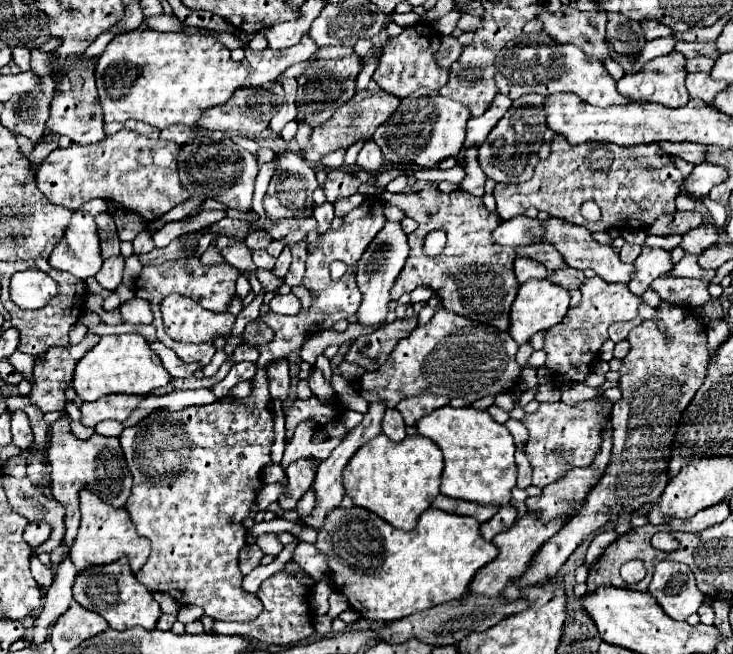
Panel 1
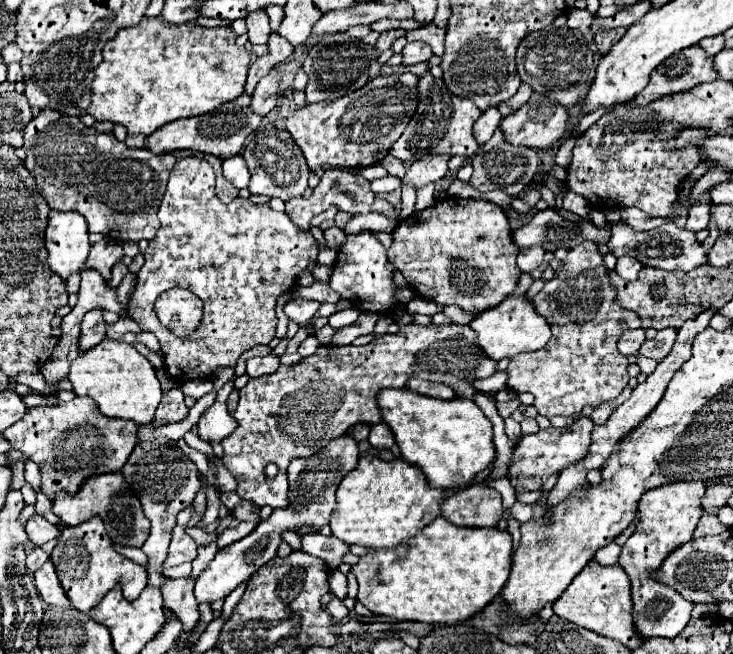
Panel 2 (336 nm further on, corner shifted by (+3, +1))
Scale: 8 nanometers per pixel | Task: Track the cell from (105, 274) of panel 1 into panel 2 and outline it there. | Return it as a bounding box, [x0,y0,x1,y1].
[80,308,106,350]

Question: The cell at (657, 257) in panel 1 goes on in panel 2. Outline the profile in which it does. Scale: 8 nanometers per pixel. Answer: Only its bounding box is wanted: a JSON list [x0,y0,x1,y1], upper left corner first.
[608,224,706,272]

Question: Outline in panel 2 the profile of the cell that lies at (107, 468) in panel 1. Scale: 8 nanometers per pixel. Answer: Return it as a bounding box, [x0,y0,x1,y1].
[54,472,150,548]

